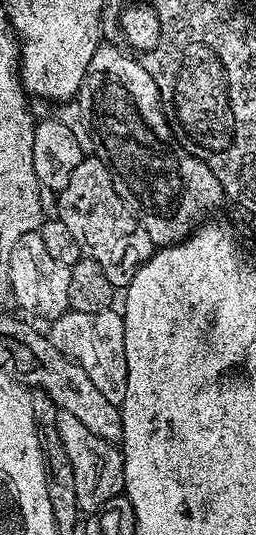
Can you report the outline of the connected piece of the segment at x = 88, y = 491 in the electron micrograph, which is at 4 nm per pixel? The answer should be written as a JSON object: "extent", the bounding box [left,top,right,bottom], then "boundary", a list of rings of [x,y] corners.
{"extent":[57,412,124,516],"boundary":[[[60,412],[57,416],[57,432],[61,432],[61,444],[69,455],[69,464],[73,464],[73,480],[77,484],[77,504],[84,515],[90,516],[109,500],[124,493],[123,452],[118,445],[101,440],[94,432],[89,432],[77,416]]]}

